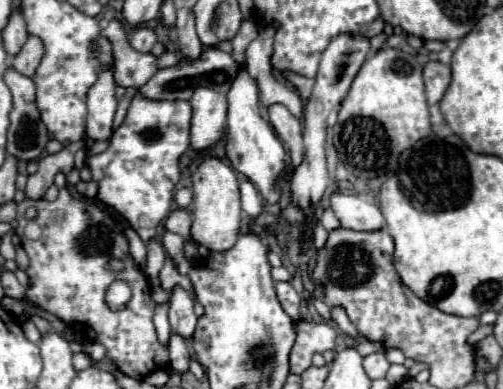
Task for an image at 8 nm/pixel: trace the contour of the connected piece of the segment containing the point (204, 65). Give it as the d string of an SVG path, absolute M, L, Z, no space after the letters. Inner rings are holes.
M209 48L203 52L203 56L195 62L189 60L181 60L177 66L159 70L147 84L143 84L143 88L139 88L141 96L145 96L147 100L189 100L191 92L197 84L205 84L207 88L213 88L217 92L227 94L235 76L245 70L247 64L245 62L235 62L235 58L229 52L223 52L219 48Z

